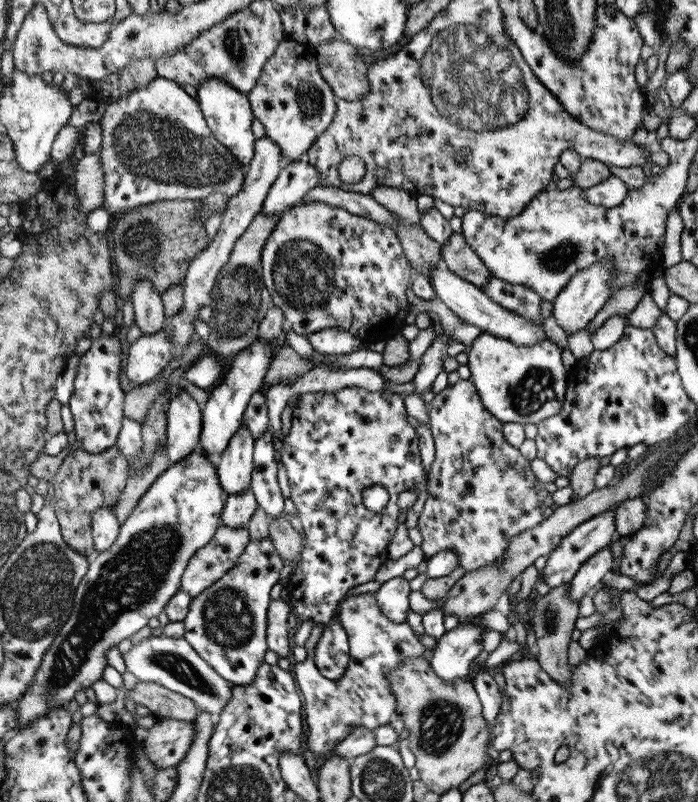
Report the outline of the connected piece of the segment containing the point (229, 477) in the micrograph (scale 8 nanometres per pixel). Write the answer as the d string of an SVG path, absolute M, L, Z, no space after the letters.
M242 424L238 432L230 438L227 448L220 454L217 474L226 495L240 494L246 492L246 488L251 488L254 441L250 430Z

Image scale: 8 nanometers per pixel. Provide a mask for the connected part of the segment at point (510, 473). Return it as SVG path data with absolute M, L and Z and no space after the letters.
M470 379L448 383L444 390L435 394L428 415L436 452L427 474L427 499L416 526L424 538L420 548L426 558L438 552L454 552L458 556L458 567L464 573L496 565L503 560L514 536L550 519L559 506L552 499L552 492L536 479L530 461L518 448L506 442L502 422L484 408Z

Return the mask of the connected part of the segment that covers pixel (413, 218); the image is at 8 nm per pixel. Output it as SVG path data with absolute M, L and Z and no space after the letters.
M380 186L373 190L371 196L390 212L404 218L407 223L421 228L417 197L410 192L400 188Z

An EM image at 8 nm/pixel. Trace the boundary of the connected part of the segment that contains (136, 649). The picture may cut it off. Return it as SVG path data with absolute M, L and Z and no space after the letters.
M164 634L133 645L123 657L126 671L142 682L155 682L194 701L197 707L218 718L232 698L232 683L218 675L184 638Z

